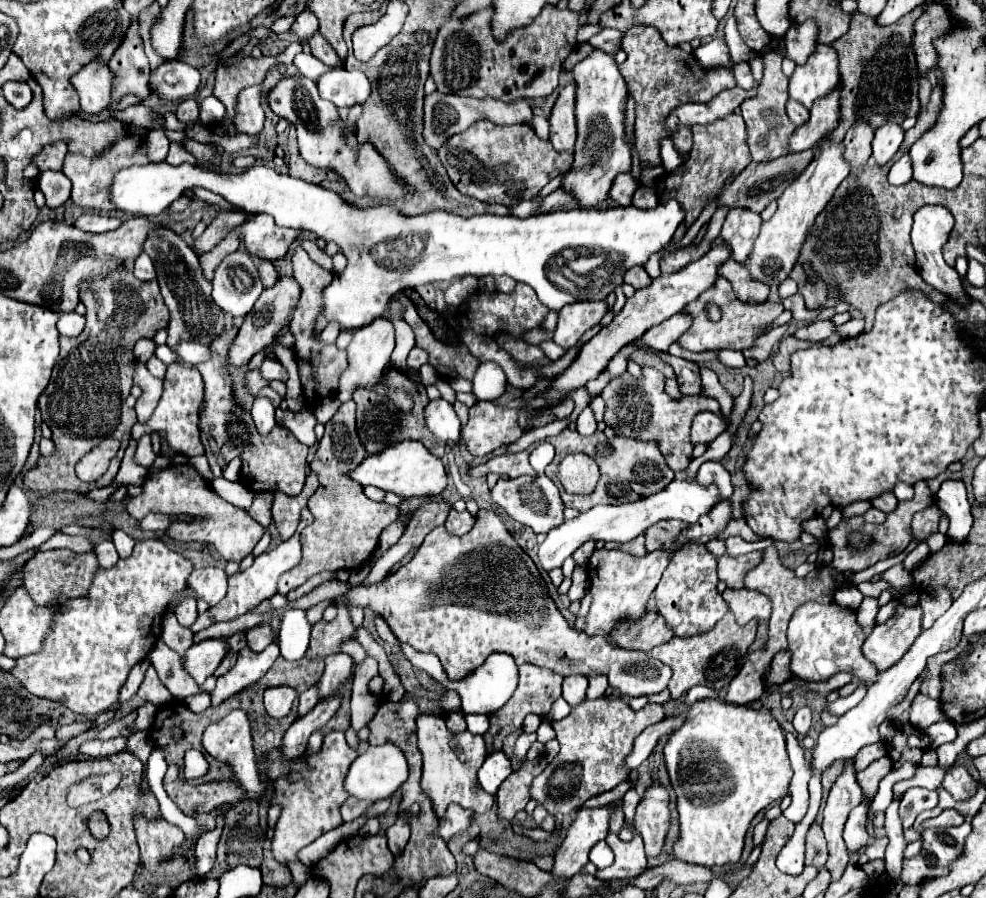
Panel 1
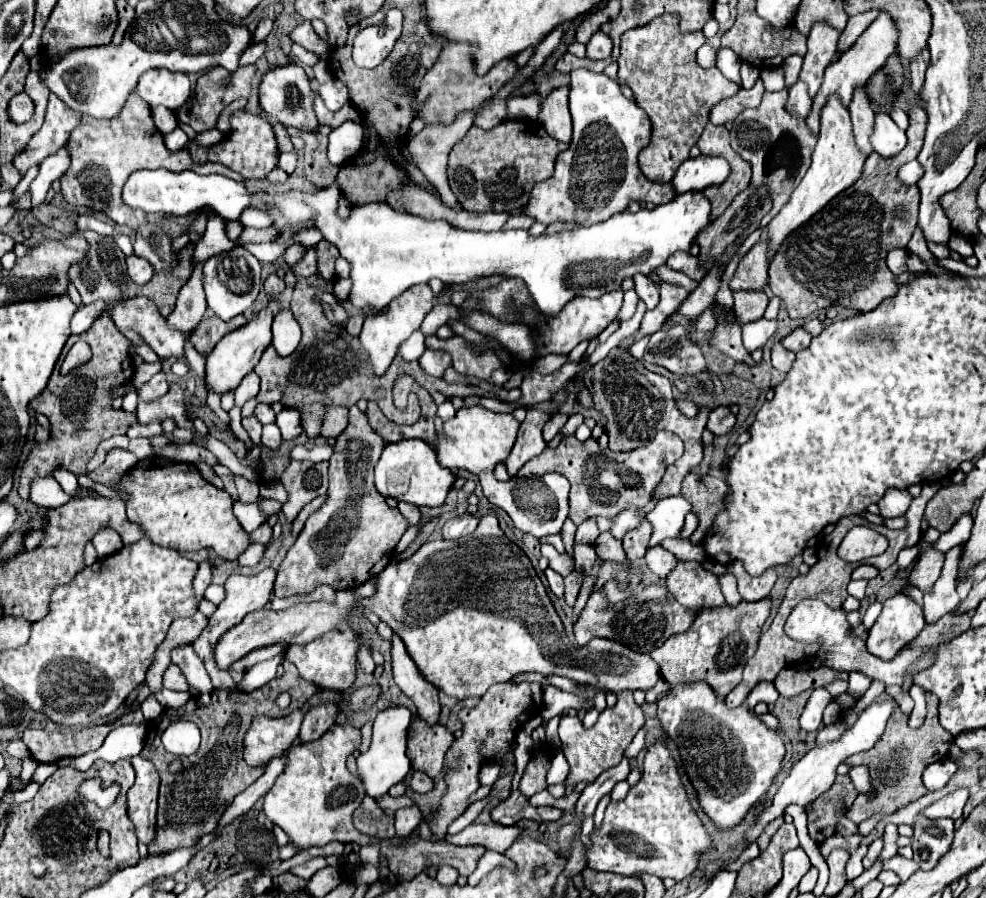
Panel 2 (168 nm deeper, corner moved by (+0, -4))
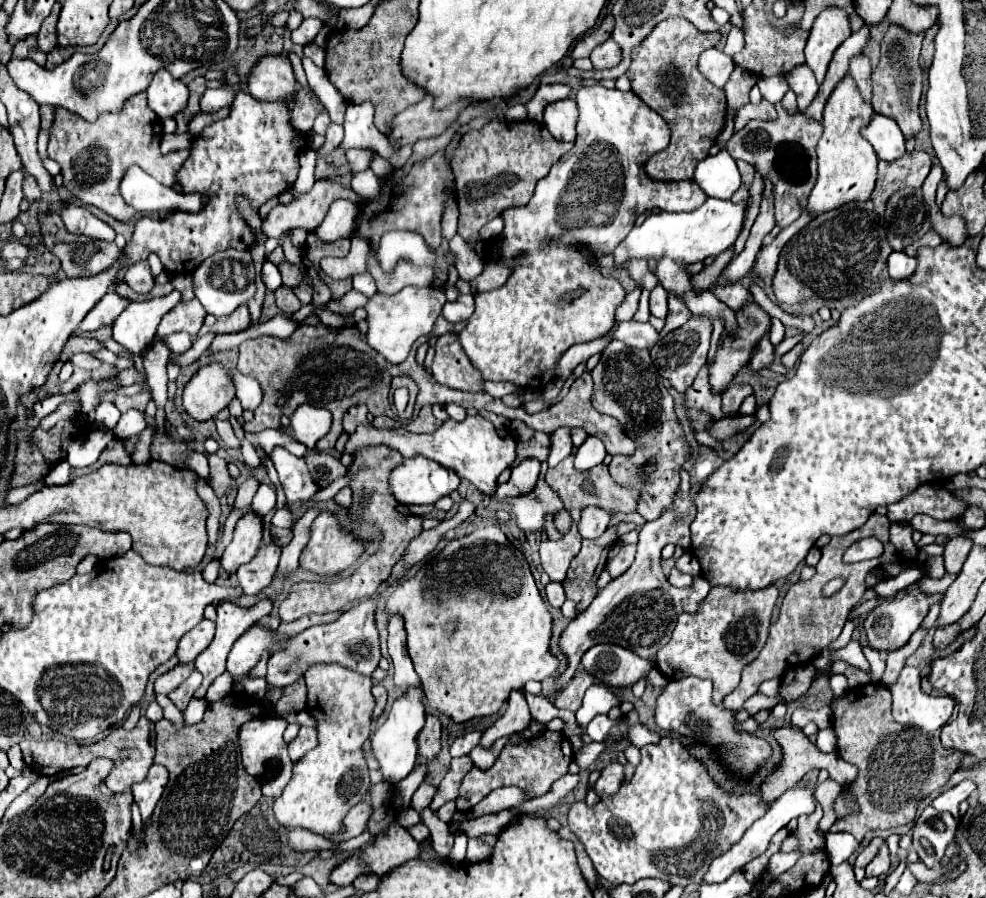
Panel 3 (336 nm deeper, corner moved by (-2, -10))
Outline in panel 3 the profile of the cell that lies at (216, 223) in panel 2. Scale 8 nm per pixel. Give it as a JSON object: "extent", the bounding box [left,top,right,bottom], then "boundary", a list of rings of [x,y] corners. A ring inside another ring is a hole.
{"extent":[112,292,180,356],"boundary":[[[170,292],[160,298],[130,302],[112,324],[112,338],[136,356],[144,356],[152,344],[156,328],[166,312],[180,302],[180,292]]]}

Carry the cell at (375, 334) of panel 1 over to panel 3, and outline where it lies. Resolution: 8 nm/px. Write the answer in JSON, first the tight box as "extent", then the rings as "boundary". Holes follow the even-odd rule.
{"extent":[366,286,446,364],"boundary":[[[406,286],[398,294],[386,296],[386,294],[374,294],[370,302],[366,304],[368,310],[368,344],[380,352],[390,364],[400,364],[406,360],[412,344],[428,334],[436,322],[436,318],[442,312],[442,306],[446,304],[446,294],[440,288],[418,288],[418,286]]]}

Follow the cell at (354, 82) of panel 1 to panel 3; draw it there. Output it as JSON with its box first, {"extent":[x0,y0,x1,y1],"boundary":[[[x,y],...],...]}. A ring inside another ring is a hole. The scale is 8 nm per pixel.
{"extent":[316,124,344,156],"boundary":[[[330,124],[330,128],[328,128],[328,132],[326,132],[326,140],[324,140],[324,144],[316,150],[316,154],[318,154],[318,156],[330,154],[334,148],[338,148],[338,146],[340,146],[342,136],[344,136],[342,126],[338,126],[338,124]]]}

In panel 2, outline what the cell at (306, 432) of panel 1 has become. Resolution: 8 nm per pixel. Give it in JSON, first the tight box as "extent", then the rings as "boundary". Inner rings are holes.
{"extent":[253,403,276,425],"boundary":[[[259,403],[254,409],[253,414],[258,418],[262,425],[274,423],[276,420],[276,414],[272,407],[264,403]]]}

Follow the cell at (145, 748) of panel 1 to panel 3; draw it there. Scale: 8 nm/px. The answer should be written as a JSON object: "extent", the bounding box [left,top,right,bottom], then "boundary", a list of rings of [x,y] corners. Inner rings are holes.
{"extent":[130,764,168,822],"boundary":[[[158,764],[150,766],[148,776],[142,782],[132,784],[130,790],[132,790],[134,802],[140,806],[144,822],[148,822],[148,818],[152,816],[152,810],[154,810],[156,802],[160,800],[166,784],[168,784],[168,770]]]}

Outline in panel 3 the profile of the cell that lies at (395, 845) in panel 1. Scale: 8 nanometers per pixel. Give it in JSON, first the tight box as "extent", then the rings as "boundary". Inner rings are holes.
{"extent":[412,782,436,810],"boundary":[[[422,782],[422,784],[418,786],[418,790],[414,792],[414,796],[412,796],[412,808],[414,808],[414,810],[426,808],[426,806],[432,802],[434,794],[436,794],[436,786],[432,786],[432,784],[428,784],[428,782]]]}

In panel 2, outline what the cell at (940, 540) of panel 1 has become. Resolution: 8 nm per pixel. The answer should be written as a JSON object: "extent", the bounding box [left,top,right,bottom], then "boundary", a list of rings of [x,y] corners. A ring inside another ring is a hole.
{"extent":[908,540,944,592],"boundary":[[[920,540],[918,548],[920,548],[920,558],[912,568],[912,572],[908,576],[908,582],[912,586],[920,588],[922,592],[928,592],[940,576],[940,570],[942,570],[942,564],[944,564],[944,554],[938,552],[926,540]]]}

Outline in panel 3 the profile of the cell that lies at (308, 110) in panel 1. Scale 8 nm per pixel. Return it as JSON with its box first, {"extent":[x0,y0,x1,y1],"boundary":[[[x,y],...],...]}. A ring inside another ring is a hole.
{"extent":[246,54,296,100],"boundary":[[[282,54],[262,56],[252,66],[246,88],[256,100],[290,100],[296,94],[296,78],[290,60]]]}

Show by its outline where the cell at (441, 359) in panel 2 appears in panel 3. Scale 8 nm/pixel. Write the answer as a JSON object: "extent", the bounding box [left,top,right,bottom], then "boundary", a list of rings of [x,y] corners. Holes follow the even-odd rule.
{"extent":[432,334,484,392],"boundary":[[[442,334],[436,342],[432,376],[442,386],[462,392],[484,392],[484,376],[476,370],[460,346],[458,334]]]}

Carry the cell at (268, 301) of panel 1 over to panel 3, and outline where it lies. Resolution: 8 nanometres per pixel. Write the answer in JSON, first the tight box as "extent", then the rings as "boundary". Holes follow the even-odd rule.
{"extent":[182,362,234,422],"boundary":[[[212,362],[202,366],[186,384],[182,406],[190,418],[206,422],[224,410],[232,398],[234,386],[230,382],[228,370],[222,364]]]}

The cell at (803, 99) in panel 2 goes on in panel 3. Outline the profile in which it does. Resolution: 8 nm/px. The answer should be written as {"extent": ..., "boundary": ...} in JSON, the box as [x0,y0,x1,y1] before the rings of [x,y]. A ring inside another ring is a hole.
{"extent":[786,64,818,110],"boundary":[[[800,64],[792,72],[786,74],[786,80],[788,80],[790,88],[794,90],[794,94],[798,96],[798,108],[806,110],[818,92],[818,82],[816,82],[812,70],[808,70],[806,64]]]}

